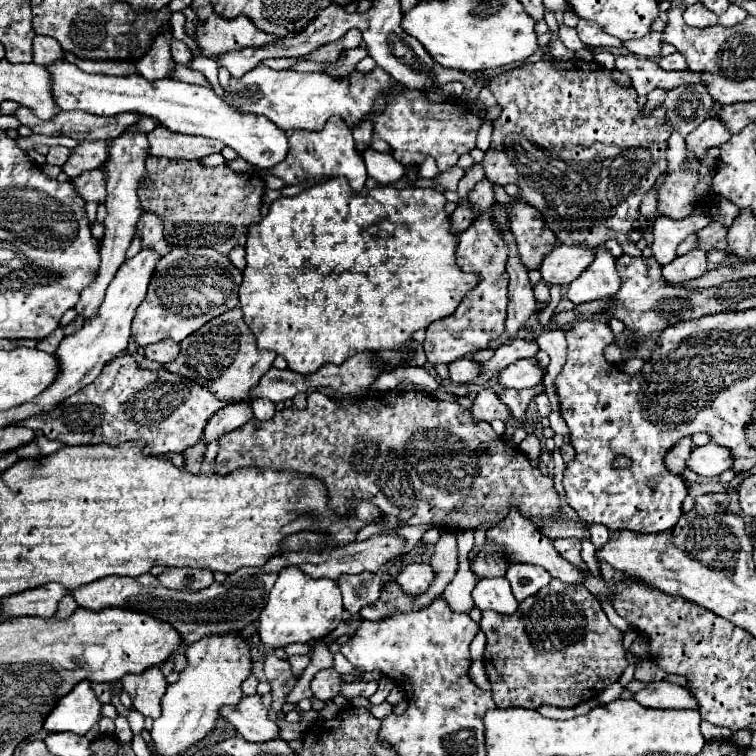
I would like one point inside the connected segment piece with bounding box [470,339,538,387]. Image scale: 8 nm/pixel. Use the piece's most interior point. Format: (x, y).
(517, 349)

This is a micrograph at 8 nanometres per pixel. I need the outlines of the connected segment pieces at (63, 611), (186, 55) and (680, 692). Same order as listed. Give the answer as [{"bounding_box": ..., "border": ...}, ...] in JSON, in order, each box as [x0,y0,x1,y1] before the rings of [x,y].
[{"bounding_box":[56,597,76,619],"border":[[[64,597],[64,599],[60,601],[60,607],[58,607],[58,611],[56,611],[56,617],[58,617],[58,619],[68,619],[68,617],[74,613],[74,609],[76,609],[76,601],[74,601],[72,597]]]},{"bounding_box":[172,39,192,65],"border":[[[176,39],[172,41],[172,55],[174,55],[174,61],[180,65],[190,65],[192,61],[192,51],[188,49],[188,45]]]},{"bounding_box":[634,683,698,709],"border":[[[648,683],[642,691],[634,693],[634,701],[650,709],[698,709],[694,695],[672,683]]]}]

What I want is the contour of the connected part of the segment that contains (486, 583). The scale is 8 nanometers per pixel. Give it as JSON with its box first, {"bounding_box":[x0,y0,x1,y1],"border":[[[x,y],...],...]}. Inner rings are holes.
{"bounding_box":[472,577,518,613],"border":[[[506,577],[480,579],[476,589],[472,591],[474,603],[478,609],[492,609],[498,613],[514,613],[518,609],[518,601],[510,591]]]}

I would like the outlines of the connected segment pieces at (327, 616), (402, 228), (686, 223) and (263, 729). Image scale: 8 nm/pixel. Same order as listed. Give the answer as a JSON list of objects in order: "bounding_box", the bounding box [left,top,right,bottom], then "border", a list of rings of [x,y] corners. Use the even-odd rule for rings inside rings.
[{"bounding_box":[258,567,342,649],"border":[[[286,567],[274,583],[266,607],[260,613],[258,635],[266,649],[280,649],[290,643],[310,643],[324,639],[342,621],[342,597],[336,581],[312,579],[296,567]]]},{"bounding_box":[240,177,480,373],"border":[[[332,177],[326,183],[314,185],[304,189],[294,197],[280,197],[270,205],[270,213],[248,231],[246,243],[246,269],[244,281],[240,285],[240,305],[244,311],[244,321],[252,329],[260,349],[272,349],[278,355],[286,357],[288,369],[296,373],[314,373],[324,363],[340,365],[350,355],[360,351],[380,351],[380,349],[398,349],[406,343],[414,331],[426,329],[436,319],[444,319],[456,311],[464,295],[480,283],[476,273],[464,273],[456,265],[456,245],[458,235],[452,231],[450,215],[444,211],[446,197],[434,189],[394,189],[394,187],[376,187],[376,189],[362,189],[360,193],[352,191],[346,177]]]},{"bounding_box":[652,209,712,265],"border":[[[696,209],[692,215],[676,221],[670,217],[658,217],[654,221],[654,243],[652,254],[660,265],[670,263],[676,257],[676,247],[692,233],[700,231],[712,221],[710,213],[704,209]]]},{"bounding_box":[220,695,278,743],"border":[[[260,695],[242,697],[236,707],[220,709],[220,717],[230,721],[246,741],[260,743],[278,737],[278,725],[268,719]]]}]

